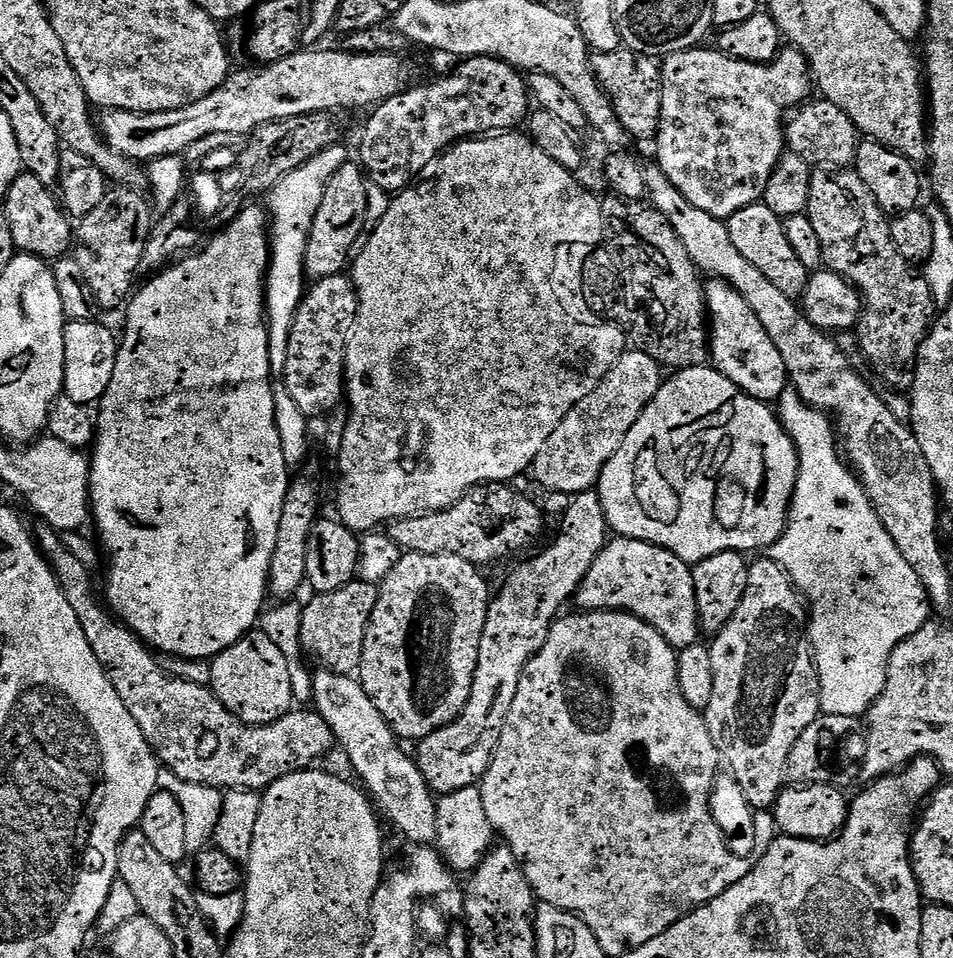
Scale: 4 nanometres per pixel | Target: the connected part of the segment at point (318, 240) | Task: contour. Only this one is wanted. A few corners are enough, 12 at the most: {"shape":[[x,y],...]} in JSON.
{"shape":[[366,173],[326,182],[306,242],[309,281],[349,267],[366,232]]}

